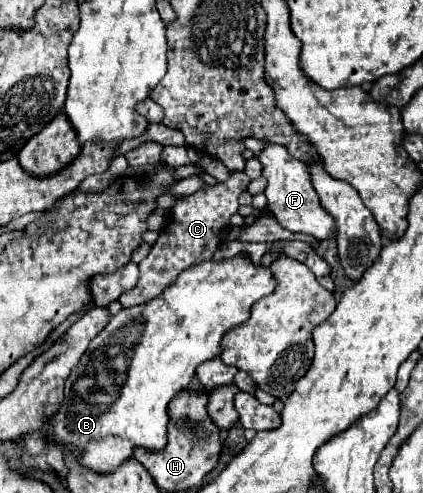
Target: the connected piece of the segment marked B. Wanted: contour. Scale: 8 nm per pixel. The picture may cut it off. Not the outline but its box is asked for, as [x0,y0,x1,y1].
[51,251,277,473]

